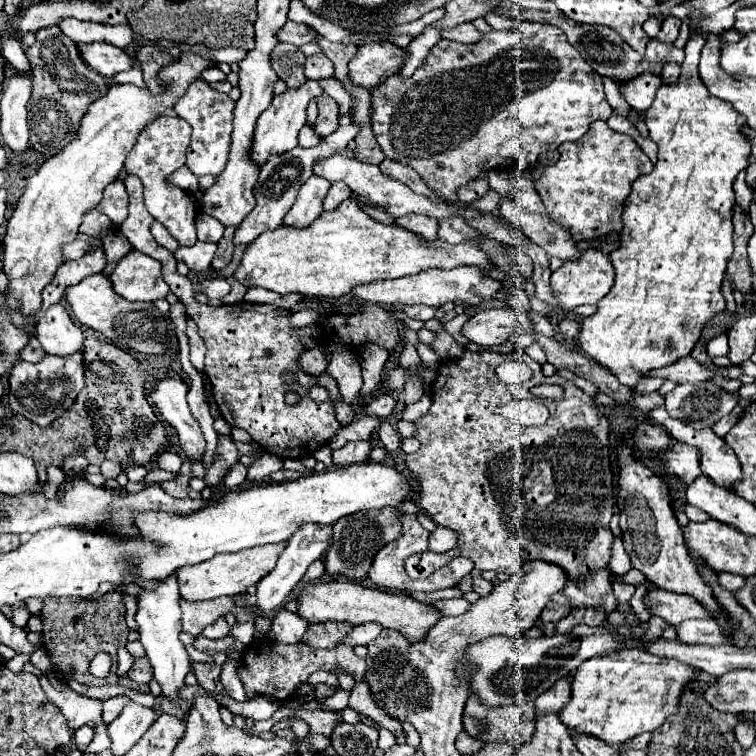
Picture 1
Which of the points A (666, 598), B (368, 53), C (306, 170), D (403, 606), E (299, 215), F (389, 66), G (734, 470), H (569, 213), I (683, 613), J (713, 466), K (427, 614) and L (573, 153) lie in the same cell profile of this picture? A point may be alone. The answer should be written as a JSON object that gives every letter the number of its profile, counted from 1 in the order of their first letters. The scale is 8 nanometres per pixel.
{"A":1,"B":2,"C":3,"D":4,"E":5,"F":2,"G":6,"H":7,"I":1,"J":6,"K":4,"L":7}

